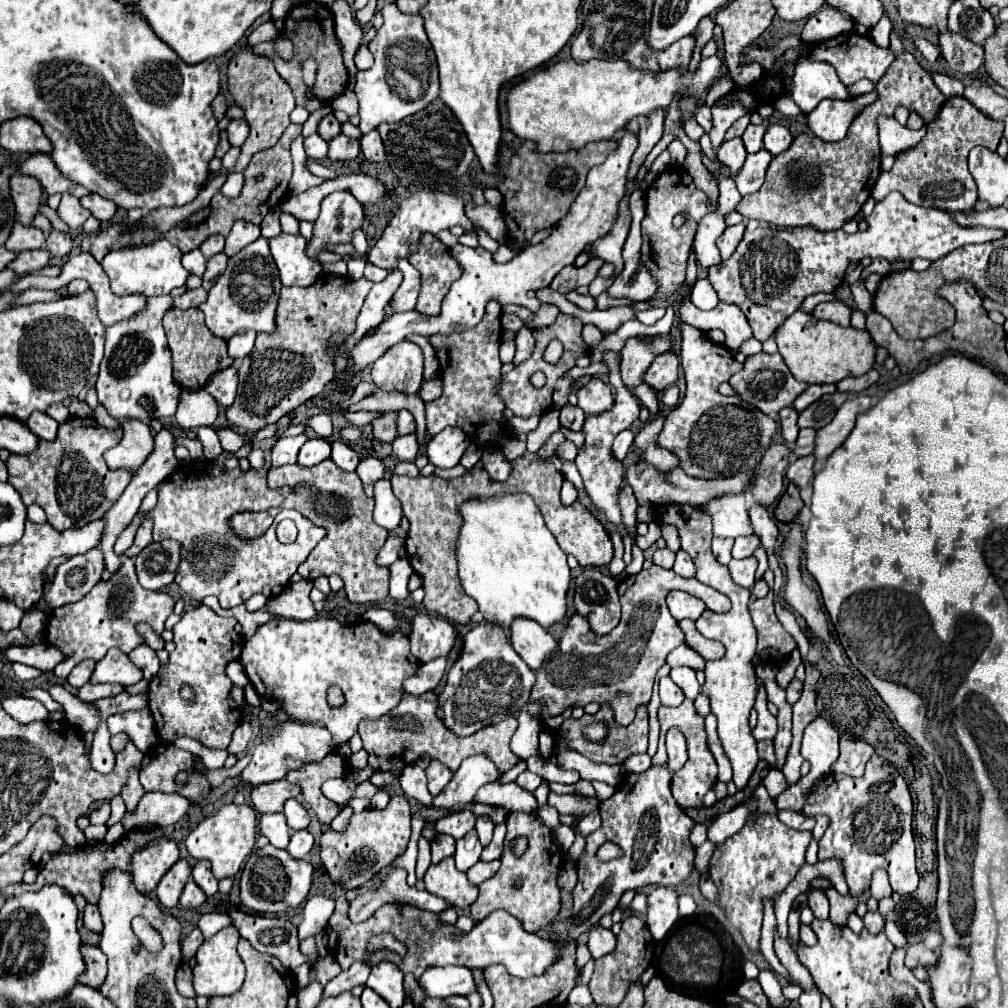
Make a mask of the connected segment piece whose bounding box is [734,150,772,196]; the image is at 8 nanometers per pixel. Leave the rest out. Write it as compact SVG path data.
M760 150L756 154L746 156L746 162L744 162L742 170L734 176L734 182L736 182L742 196L752 194L762 186L770 160L772 160L772 156L766 150Z

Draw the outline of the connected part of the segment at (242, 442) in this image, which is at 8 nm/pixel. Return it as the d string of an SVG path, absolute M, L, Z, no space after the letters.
M216 428L216 434L222 436L222 448L224 448L226 452L236 452L236 450L240 450L242 446L246 446L246 442L252 444L252 440L240 436L240 434L234 432L232 428Z

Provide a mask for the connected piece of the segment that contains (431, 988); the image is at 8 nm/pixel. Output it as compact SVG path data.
M430 966L418 978L418 984L426 998L464 996L476 990L472 970L466 966Z

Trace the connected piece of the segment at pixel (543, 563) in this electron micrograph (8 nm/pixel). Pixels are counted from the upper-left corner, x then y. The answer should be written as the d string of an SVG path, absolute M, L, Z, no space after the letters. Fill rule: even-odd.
M520 492L496 498L474 498L460 506L462 526L456 540L456 558L460 568L460 580L468 596L478 604L480 614L486 622L500 624L504 630L510 628L512 620L518 616L532 618L540 626L548 628L556 622L566 622L566 592L572 582L570 566L566 564L566 554L560 550L558 542L544 524L542 514L534 500Z

